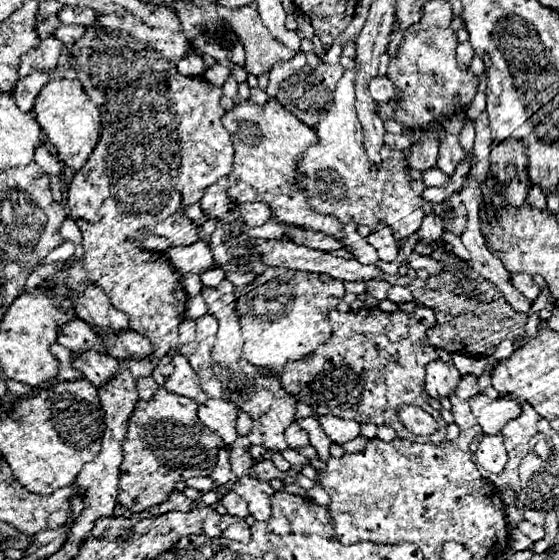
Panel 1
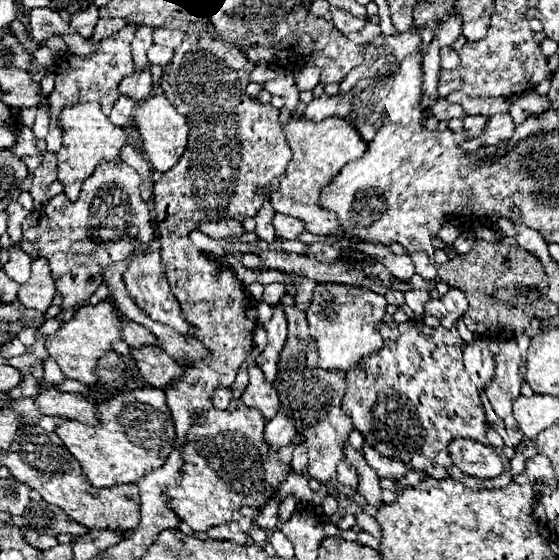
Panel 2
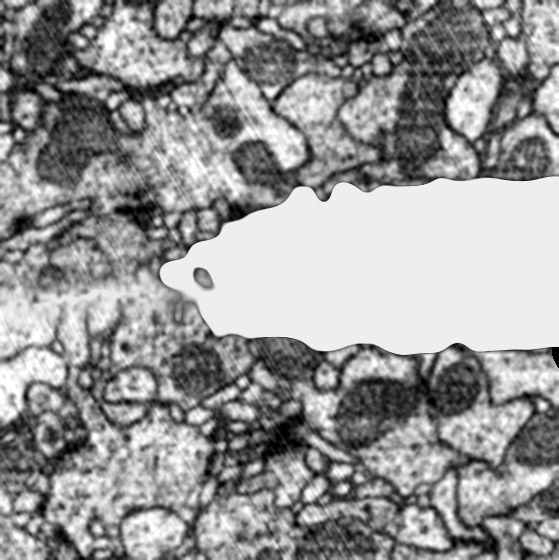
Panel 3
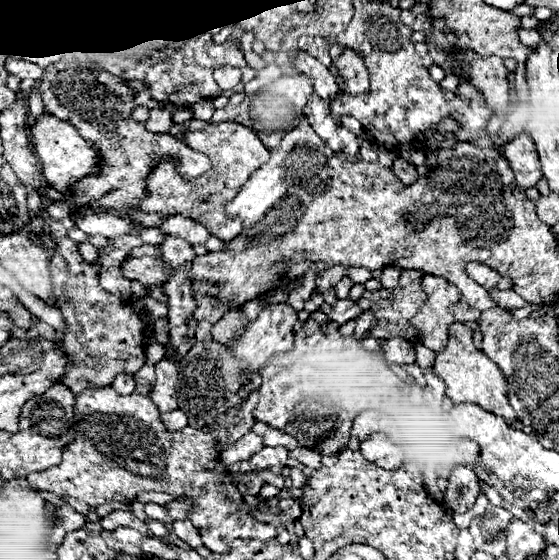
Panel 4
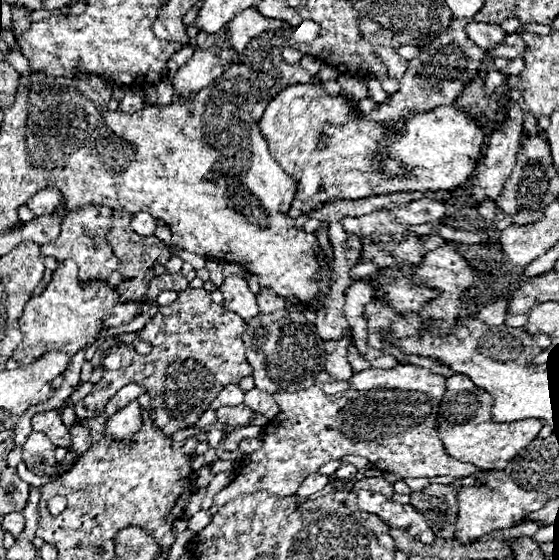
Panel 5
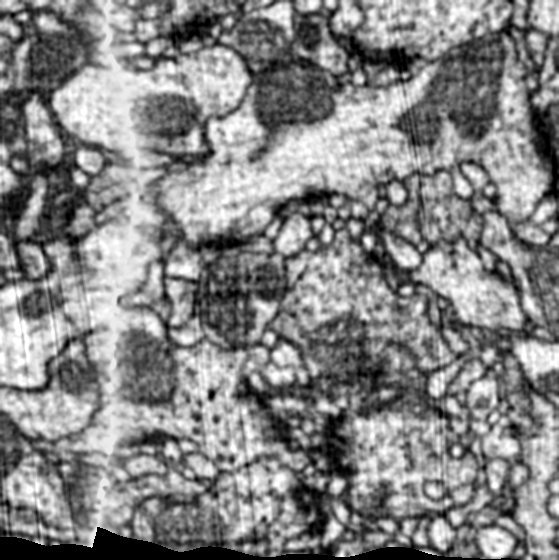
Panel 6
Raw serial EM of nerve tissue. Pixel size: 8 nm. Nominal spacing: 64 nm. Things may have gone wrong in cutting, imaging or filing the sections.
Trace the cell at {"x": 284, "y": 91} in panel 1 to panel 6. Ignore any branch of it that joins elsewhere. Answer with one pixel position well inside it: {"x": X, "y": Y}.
{"x": 264, "y": 37}

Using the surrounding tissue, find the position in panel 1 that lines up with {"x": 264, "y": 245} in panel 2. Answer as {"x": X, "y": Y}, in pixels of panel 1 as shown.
{"x": 207, "y": 234}

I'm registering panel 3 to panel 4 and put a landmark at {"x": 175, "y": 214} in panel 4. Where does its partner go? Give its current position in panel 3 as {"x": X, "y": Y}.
{"x": 369, "y": 168}

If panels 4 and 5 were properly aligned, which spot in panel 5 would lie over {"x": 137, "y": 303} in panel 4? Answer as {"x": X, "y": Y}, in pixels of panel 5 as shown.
{"x": 363, "y": 287}

